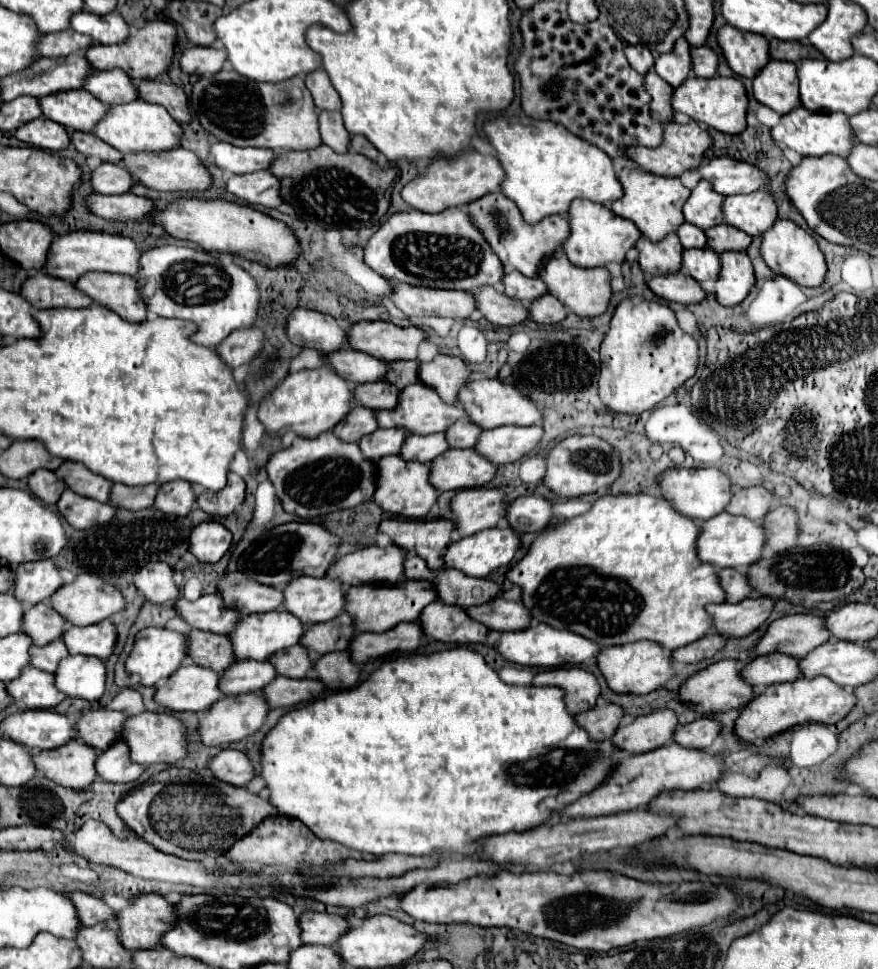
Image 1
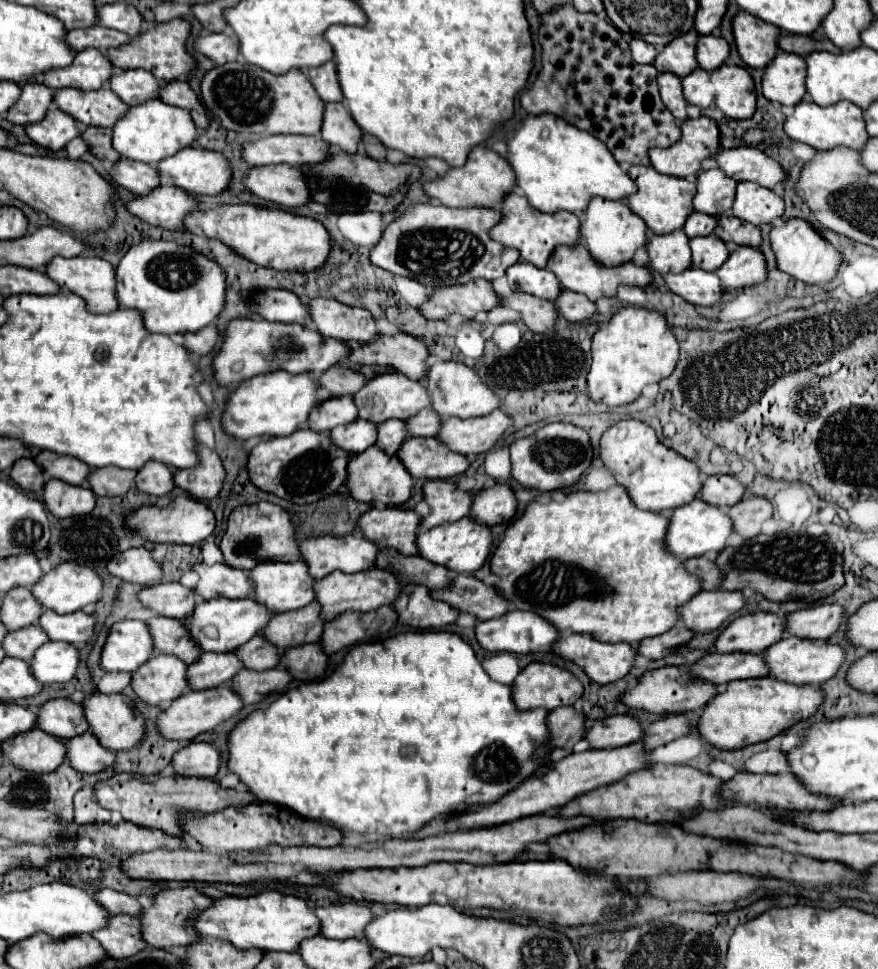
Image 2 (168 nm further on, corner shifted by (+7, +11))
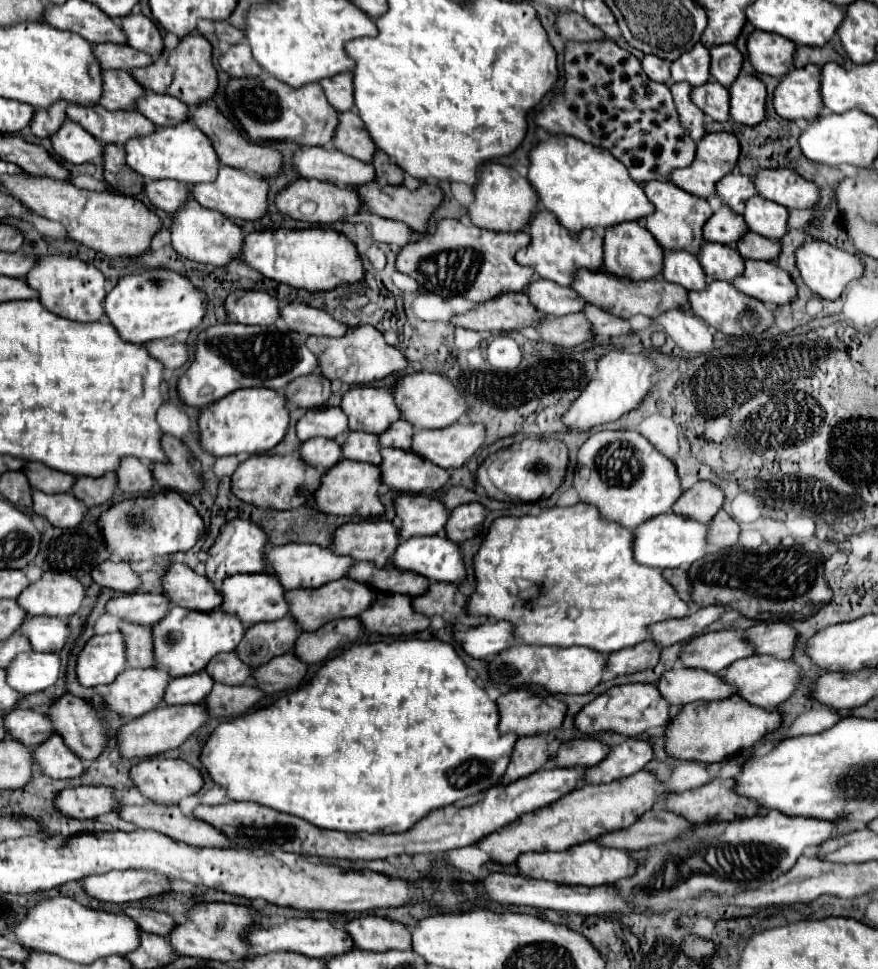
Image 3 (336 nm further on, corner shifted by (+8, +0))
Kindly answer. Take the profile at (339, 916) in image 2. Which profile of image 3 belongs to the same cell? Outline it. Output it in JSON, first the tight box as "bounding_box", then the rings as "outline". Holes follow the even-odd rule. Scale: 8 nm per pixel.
{"bounding_box":[345,915,411,951],"outline":[[[377,915],[353,919],[345,925],[345,929],[353,937],[355,947],[365,951],[405,951],[411,945],[411,933],[403,923]]]}

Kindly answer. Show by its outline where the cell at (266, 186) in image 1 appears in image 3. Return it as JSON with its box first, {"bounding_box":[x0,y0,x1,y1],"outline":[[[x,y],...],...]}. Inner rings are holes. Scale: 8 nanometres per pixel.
{"bounding_box":[275,179,363,223],"outline":[[[299,179],[299,181],[295,181],[293,185],[289,185],[285,191],[281,191],[281,193],[277,195],[275,203],[277,203],[277,207],[279,207],[283,213],[287,213],[289,217],[301,219],[301,221],[309,221],[309,223],[341,223],[341,221],[345,221],[347,217],[357,215],[359,209],[361,209],[361,205],[363,205],[363,201],[359,199],[359,193],[353,191],[351,187],[341,189],[341,187],[337,187],[337,185],[321,183],[321,181],[317,181],[317,179]],[[307,201],[311,201],[311,203],[317,205],[313,215],[303,215],[303,213],[301,213],[301,205],[307,203]]]}

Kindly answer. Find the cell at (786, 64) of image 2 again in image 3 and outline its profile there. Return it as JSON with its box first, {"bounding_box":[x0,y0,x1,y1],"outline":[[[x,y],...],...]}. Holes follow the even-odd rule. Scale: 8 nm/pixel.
{"bounding_box":[773,65,823,121],"outline":[[[819,65],[791,69],[775,89],[773,107],[783,119],[815,121],[823,109],[819,89],[821,89]]]}

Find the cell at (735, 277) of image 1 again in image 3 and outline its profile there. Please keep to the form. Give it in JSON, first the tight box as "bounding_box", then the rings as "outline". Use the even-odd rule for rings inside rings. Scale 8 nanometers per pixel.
{"bounding_box":[733,261,797,307],"outline":[[[745,261],[745,273],[733,285],[771,307],[797,299],[797,285],[791,275],[771,261]]]}

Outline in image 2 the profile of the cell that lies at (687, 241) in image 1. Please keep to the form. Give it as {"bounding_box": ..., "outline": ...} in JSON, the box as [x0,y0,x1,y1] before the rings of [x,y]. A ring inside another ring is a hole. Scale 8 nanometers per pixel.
{"bounding_box":[682,212,716,238],"outline":[[[692,212],[682,230],[686,232],[688,238],[696,238],[696,236],[712,234],[714,224],[716,224],[716,216],[706,216],[706,214],[700,214],[700,212]]]}

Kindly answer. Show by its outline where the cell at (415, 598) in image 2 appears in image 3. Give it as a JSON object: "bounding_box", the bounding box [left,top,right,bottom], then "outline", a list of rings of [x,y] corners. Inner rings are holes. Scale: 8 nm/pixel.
{"bounding_box":[359,593,429,635],"outline":[[[377,593],[369,609],[359,615],[365,631],[379,635],[411,635],[429,627],[425,615],[417,615],[407,595]]]}

